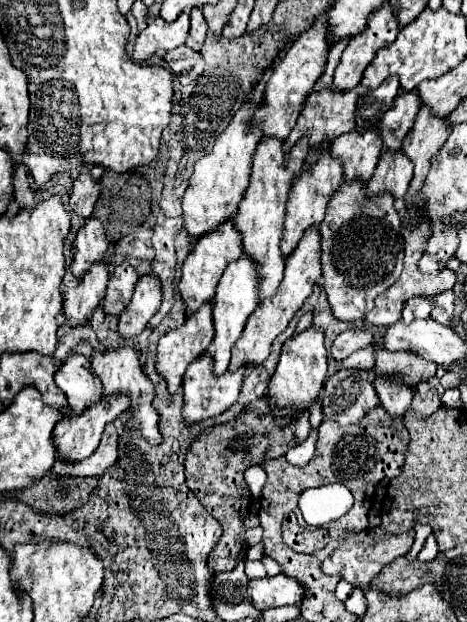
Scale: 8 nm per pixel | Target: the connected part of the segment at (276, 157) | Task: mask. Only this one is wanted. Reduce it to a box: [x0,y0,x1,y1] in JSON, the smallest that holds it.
[233,138,307,304]

